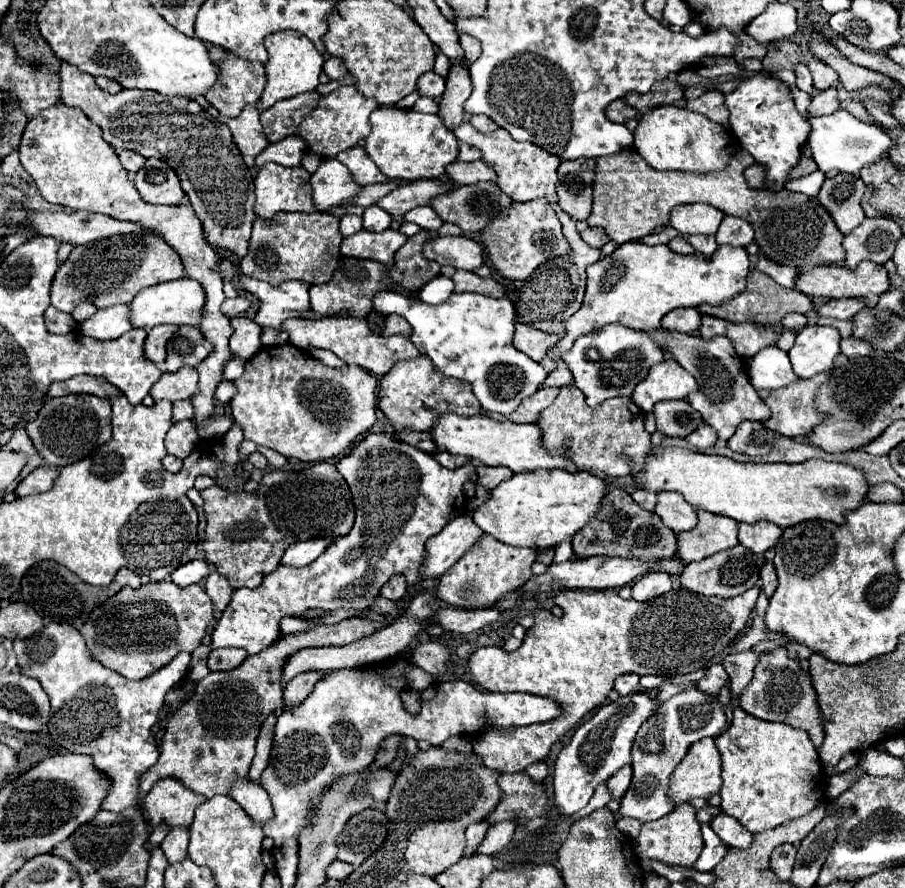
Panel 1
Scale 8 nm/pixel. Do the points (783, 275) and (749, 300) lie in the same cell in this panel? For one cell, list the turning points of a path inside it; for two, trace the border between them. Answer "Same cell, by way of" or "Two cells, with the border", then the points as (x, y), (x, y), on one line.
Two cells, with the border (753, 267), (772, 277), (778, 285), (788, 289), (795, 288)

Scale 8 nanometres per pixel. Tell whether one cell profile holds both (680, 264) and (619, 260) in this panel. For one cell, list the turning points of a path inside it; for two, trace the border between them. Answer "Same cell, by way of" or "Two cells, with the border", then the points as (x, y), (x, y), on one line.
Same cell, by way of (670, 270)

